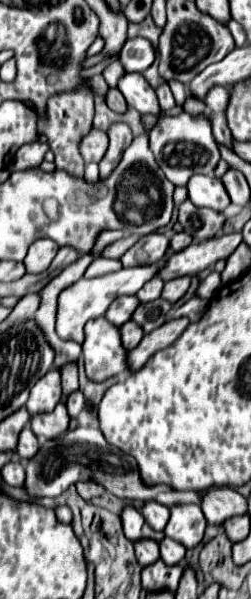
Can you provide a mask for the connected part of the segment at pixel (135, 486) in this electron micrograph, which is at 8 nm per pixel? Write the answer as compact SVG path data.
M75 429L67 431L63 437L55 441L47 441L41 445L39 453L31 461L23 461L27 469L27 491L35 497L59 497L77 481L97 481L109 493L121 499L139 499L139 501L153 501L157 493L167 491L165 485L157 485L155 489L147 489L137 477L135 459L121 449L111 447L101 429Z

